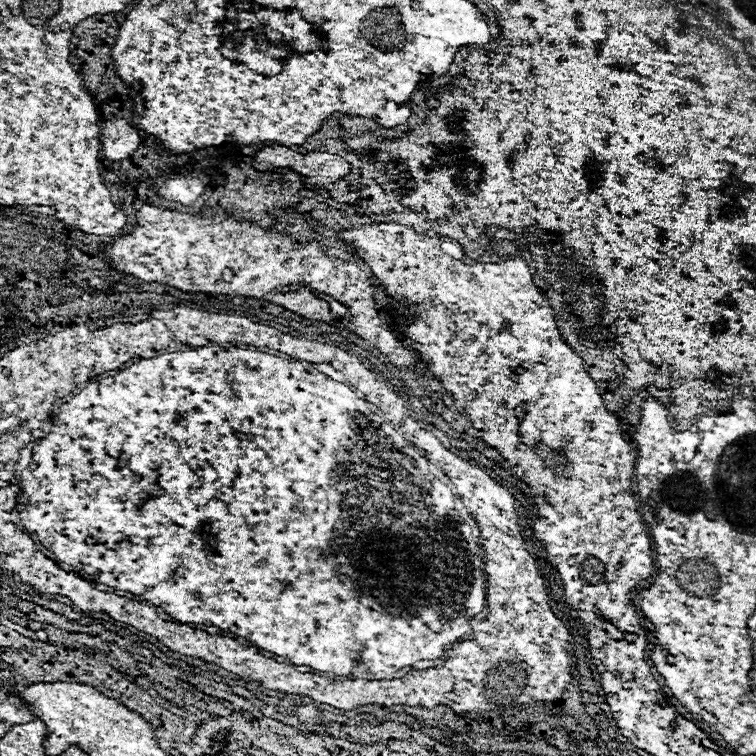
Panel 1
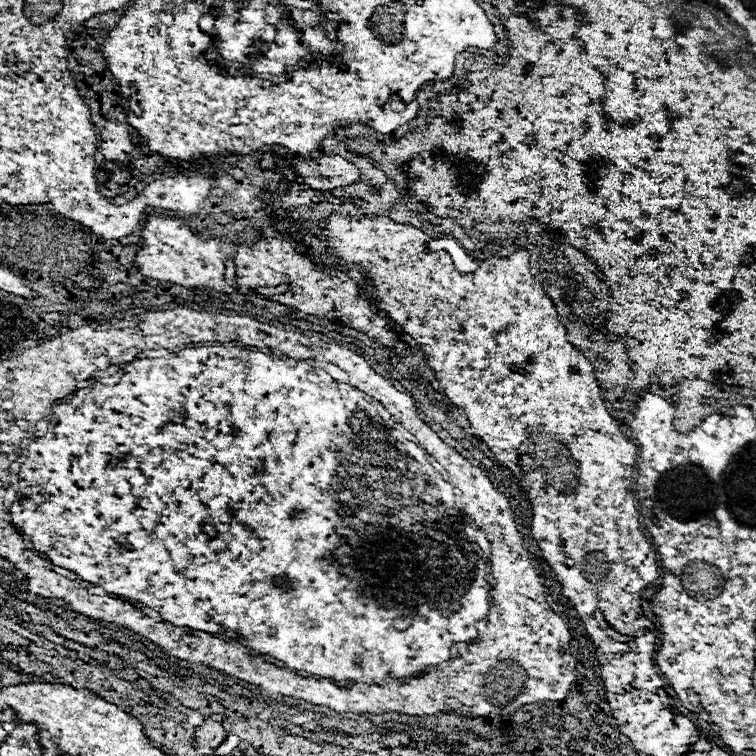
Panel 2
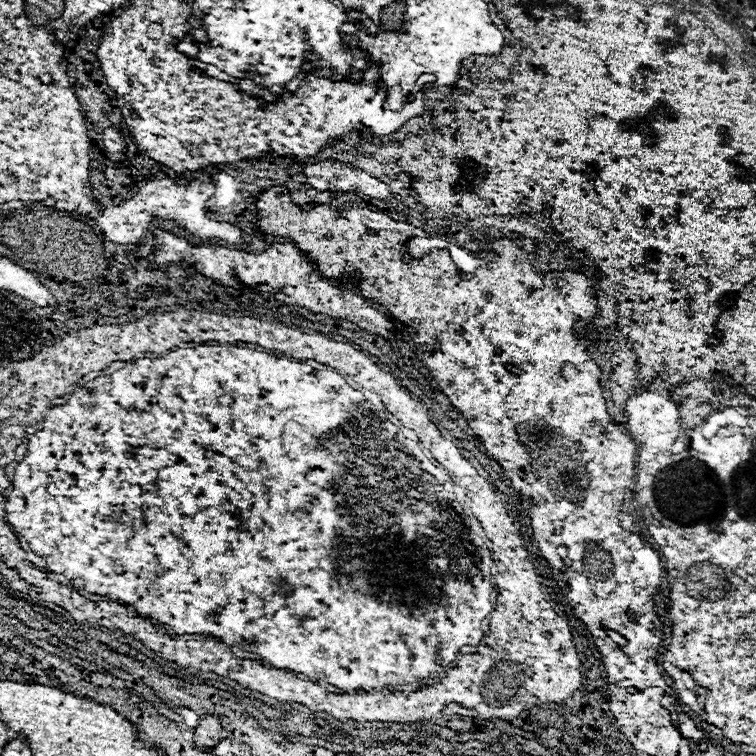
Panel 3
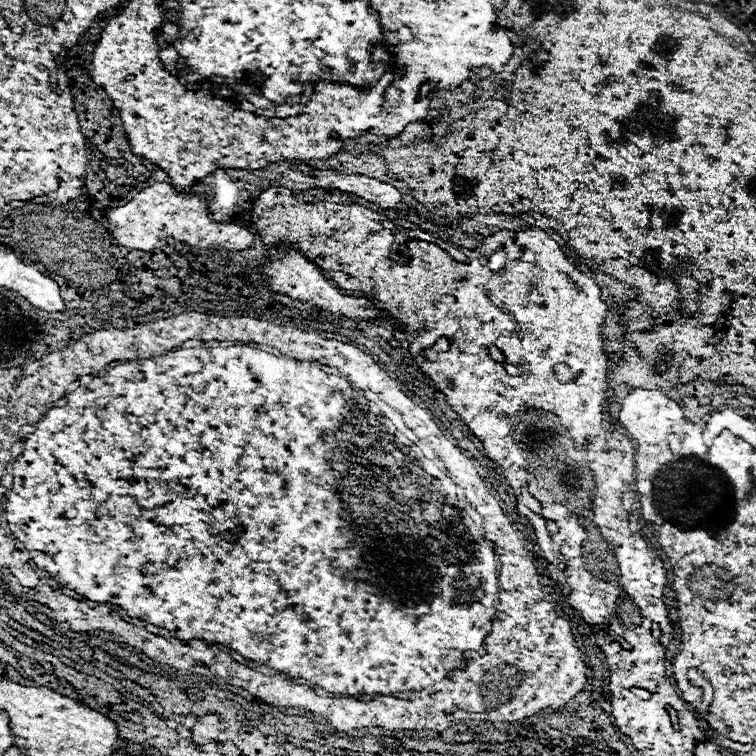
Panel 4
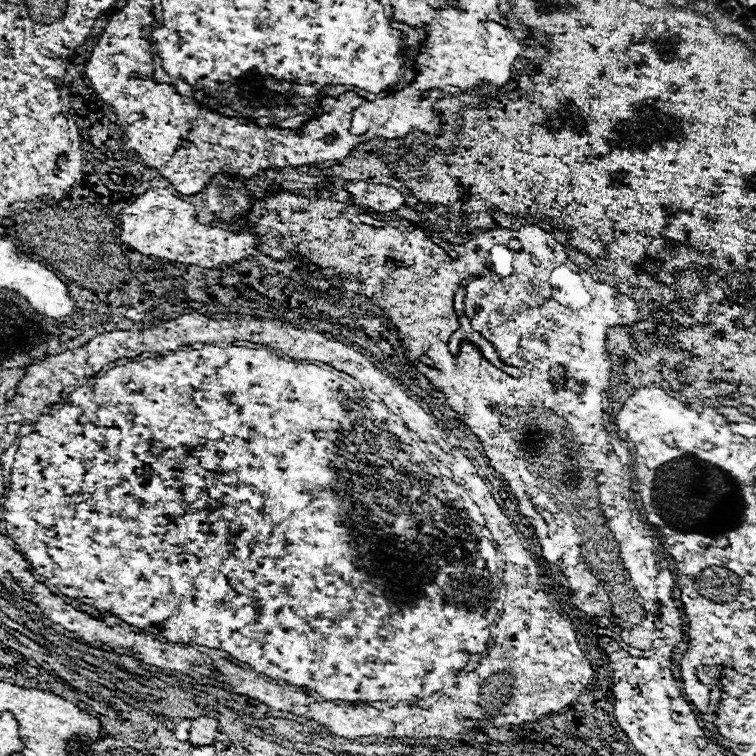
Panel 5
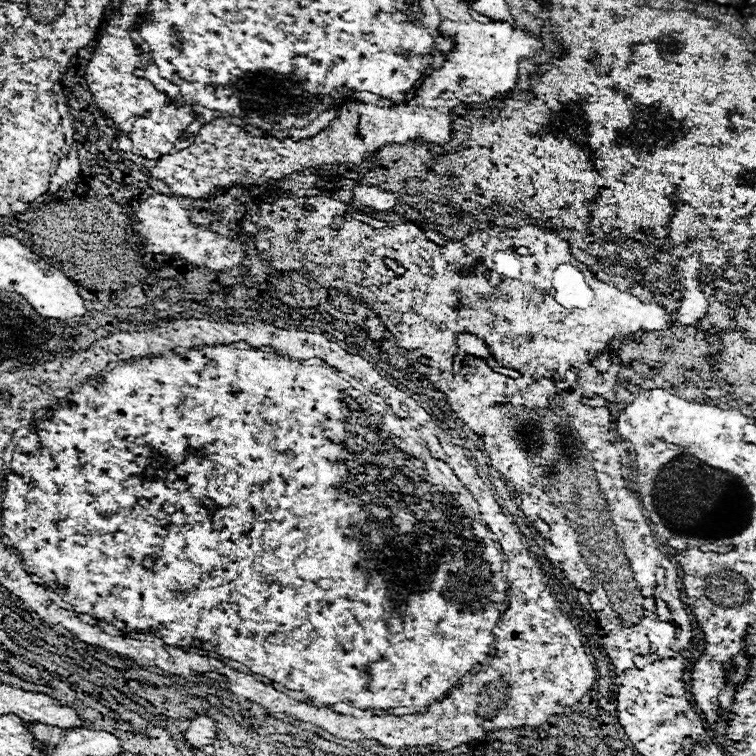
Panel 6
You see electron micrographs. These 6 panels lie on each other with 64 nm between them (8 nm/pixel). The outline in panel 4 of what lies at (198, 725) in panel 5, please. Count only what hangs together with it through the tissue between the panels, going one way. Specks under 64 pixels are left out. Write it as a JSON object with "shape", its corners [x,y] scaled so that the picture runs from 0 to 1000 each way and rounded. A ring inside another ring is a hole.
{"shape":[[[272,944],[272,947],[265,947],[259,960],[254,963],[254,979],[265,987],[270,984],[278,984],[286,974],[291,974],[291,950],[283,947],[283,944]]]}

